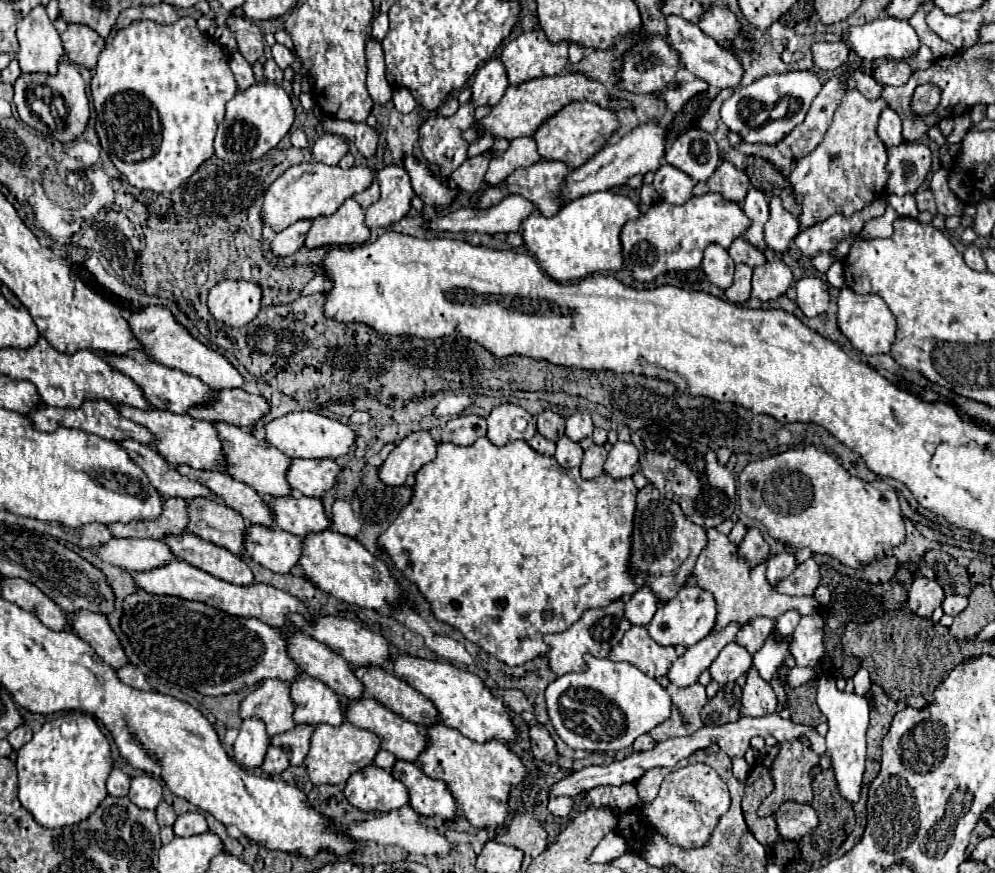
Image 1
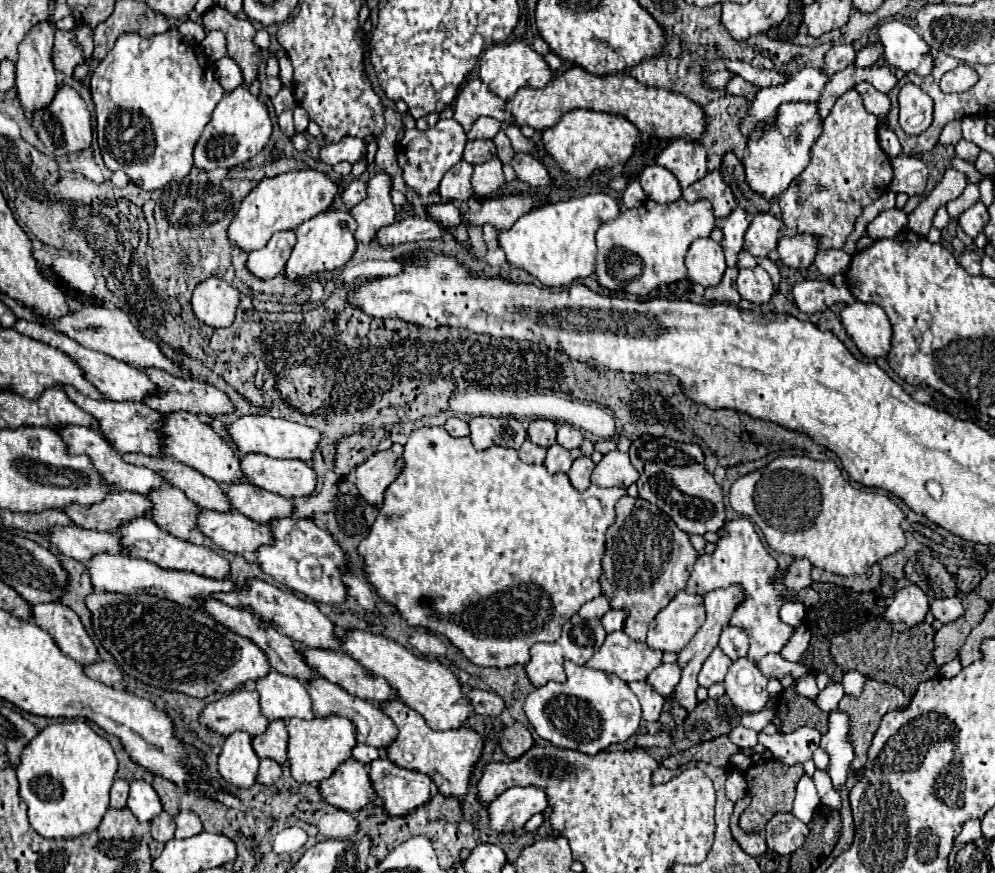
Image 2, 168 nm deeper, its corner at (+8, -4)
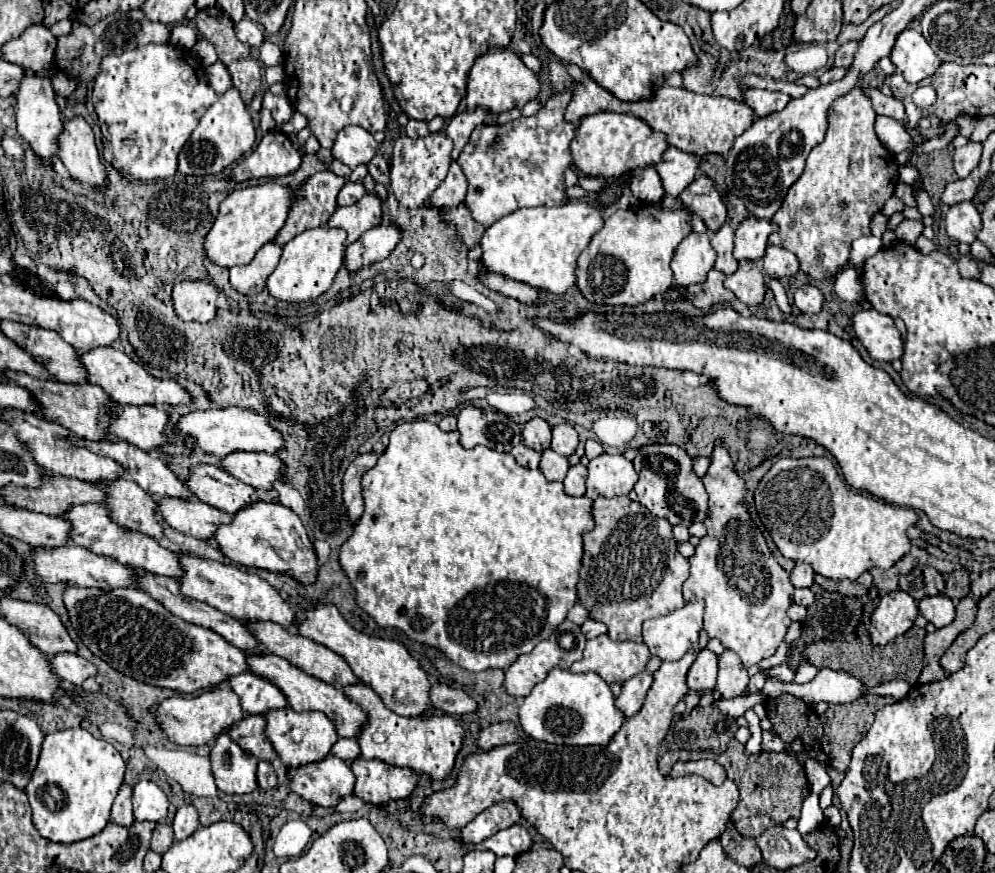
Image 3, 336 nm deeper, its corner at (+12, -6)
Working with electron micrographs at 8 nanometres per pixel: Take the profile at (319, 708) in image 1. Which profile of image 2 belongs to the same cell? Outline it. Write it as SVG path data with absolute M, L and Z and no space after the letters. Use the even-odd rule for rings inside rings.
M270 672L266 678L256 682L260 694L260 708L268 720L290 720L290 718L316 718L312 712L312 698L302 682L280 672Z

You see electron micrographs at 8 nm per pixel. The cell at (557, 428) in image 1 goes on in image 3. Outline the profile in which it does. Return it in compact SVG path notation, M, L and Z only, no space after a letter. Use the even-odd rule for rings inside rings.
M532 418L522 428L522 442L528 448L534 448L536 452L544 452L546 448L550 448L550 432L552 428L548 426L546 420Z

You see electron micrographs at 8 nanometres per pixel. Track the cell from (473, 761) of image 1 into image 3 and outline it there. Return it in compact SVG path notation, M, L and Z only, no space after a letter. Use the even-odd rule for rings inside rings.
M352 684L352 686L342 686L342 692L348 700L356 702L364 714L366 714L366 724L360 728L358 744L360 744L360 756L370 760L378 758L386 764L392 766L408 766L414 772L424 772L436 780L446 778L452 772L456 754L462 746L464 738L464 728L462 724L452 718L452 716L398 716L392 710L388 710L382 700L376 696L372 688L366 684Z

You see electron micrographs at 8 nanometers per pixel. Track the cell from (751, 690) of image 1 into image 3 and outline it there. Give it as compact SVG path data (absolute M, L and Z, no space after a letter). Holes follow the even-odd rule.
M724 650L718 656L718 684L716 690L724 698L734 698L734 696L744 696L748 686L748 672L742 666L740 658L732 650Z

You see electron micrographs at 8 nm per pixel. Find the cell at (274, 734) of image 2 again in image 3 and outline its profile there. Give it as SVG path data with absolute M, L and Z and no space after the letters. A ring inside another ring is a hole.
M256 714L256 716L244 716L240 722L232 724L226 730L226 734L240 748L244 748L250 754L254 754L258 760L272 762L276 758L276 752L274 752L270 740L264 736L264 726L266 726L264 716L260 716L260 714Z

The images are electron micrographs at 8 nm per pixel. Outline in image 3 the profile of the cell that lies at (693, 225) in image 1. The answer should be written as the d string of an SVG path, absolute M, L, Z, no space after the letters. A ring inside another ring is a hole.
M660 206L616 210L606 220L576 262L576 286L588 302L608 306L638 306L672 286L670 260L678 244L690 234L686 210L666 212Z

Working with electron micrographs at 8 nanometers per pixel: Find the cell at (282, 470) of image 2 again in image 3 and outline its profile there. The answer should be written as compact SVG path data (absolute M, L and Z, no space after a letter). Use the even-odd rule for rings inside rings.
M264 452L228 454L220 462L220 468L224 468L234 478L258 490L270 490L272 482L282 478L280 458L274 454L264 454Z

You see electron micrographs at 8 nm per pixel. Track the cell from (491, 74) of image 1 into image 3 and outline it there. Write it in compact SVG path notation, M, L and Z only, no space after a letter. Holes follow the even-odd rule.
M476 108L474 112L464 110L464 112L460 112L460 114L456 114L456 116L450 118L450 122L448 122L446 128L444 128L444 134L454 142L452 160L458 160L462 148L468 144L468 138L470 138L470 134L472 134L472 130L474 130L478 124L486 122L488 118L490 118L490 114L488 114L486 110L482 110L482 108Z

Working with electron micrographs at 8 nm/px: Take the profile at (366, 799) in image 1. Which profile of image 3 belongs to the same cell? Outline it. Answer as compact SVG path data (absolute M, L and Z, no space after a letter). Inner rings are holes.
M334 754L308 766L288 768L290 790L318 806L334 808L340 798L352 794L354 782L356 778L350 766Z

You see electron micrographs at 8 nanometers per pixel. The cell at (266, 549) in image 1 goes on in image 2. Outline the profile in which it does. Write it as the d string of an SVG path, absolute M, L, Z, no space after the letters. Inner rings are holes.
M202 510L198 518L198 528L216 546L220 546L226 552L234 552L238 556L254 554L256 548L272 544L270 526L258 524L236 510L230 512Z

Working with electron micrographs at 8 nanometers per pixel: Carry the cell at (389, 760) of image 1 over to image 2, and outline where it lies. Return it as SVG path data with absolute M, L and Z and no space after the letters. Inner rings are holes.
M356 744L356 748L352 750L352 758L354 758L354 760L358 760L358 762L362 762L362 764L370 764L372 760L378 760L378 758L380 758L380 754L378 754L378 750L376 750L376 748L372 748L372 746Z

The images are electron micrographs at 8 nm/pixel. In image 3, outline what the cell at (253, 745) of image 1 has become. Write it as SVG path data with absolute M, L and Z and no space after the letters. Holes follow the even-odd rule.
M220 734L210 752L212 774L216 786L224 794L246 794L252 792L256 782L258 760L242 750L228 734Z

